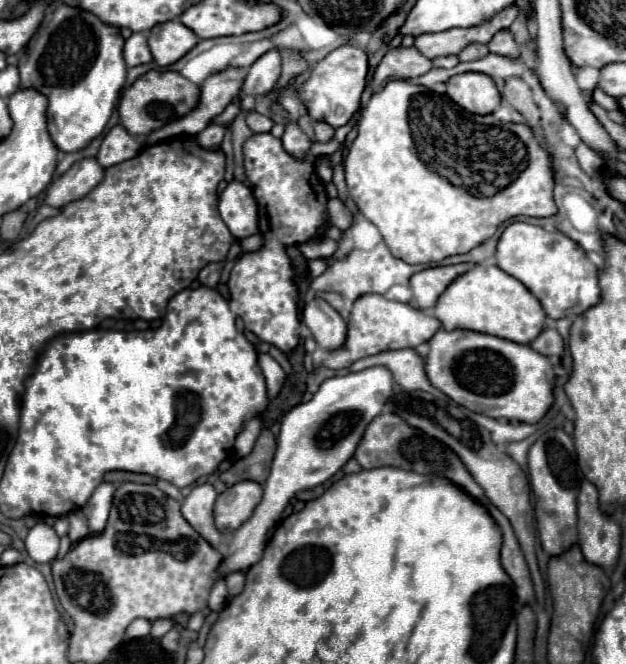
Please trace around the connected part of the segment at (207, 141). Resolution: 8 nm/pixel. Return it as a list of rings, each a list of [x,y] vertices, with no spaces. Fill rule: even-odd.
[[[209,124],[203,132],[199,132],[195,138],[203,148],[219,148],[225,134],[225,126],[221,124]]]

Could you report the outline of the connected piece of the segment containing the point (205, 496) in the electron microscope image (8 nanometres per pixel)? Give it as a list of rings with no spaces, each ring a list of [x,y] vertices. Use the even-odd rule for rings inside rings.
[[[201,484],[191,490],[191,494],[181,504],[183,518],[211,544],[219,546],[221,534],[213,524],[213,504],[215,504],[217,492],[211,484]]]

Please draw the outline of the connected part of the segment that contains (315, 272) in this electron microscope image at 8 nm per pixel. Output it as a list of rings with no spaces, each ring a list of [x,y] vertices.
[[[327,258],[309,260],[309,262],[307,262],[307,266],[309,266],[309,272],[311,272],[311,278],[317,278],[319,274],[323,274],[323,272],[329,268],[329,260],[327,260]]]

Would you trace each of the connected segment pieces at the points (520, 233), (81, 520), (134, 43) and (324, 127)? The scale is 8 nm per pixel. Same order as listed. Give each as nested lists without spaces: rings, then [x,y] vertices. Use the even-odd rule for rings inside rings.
[[[513,222],[503,230],[497,242],[495,260],[503,272],[517,278],[519,282],[525,282],[529,292],[533,290],[533,296],[541,302],[545,314],[553,320],[571,314],[581,314],[599,302],[595,264],[591,264],[591,260],[585,256],[585,252],[577,242],[573,242],[561,232],[545,232],[541,226],[529,226],[527,222]],[[583,268],[593,270],[591,278],[587,272],[583,274]]]
[[[71,512],[69,514],[69,540],[71,542],[79,542],[83,538],[89,536],[89,528],[87,528],[87,522],[85,522],[85,516],[81,512]]]
[[[133,34],[129,40],[125,40],[123,58],[125,58],[125,64],[127,66],[139,66],[139,64],[151,62],[153,56],[149,52],[147,38],[145,36],[139,36],[139,34]]]
[[[315,120],[313,122],[313,130],[315,130],[315,140],[317,142],[329,142],[335,136],[335,128],[331,128],[327,122],[323,120]]]

